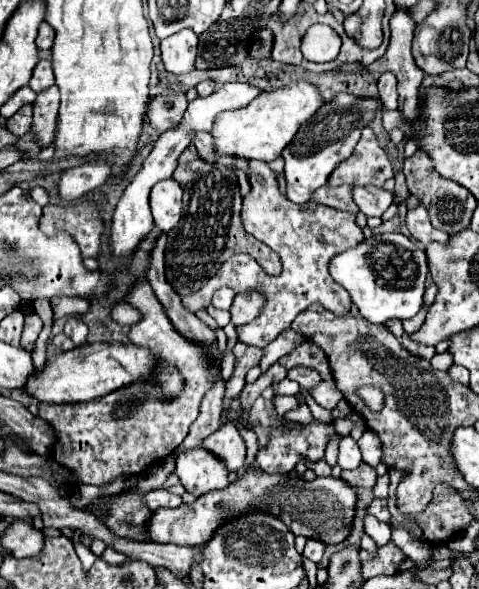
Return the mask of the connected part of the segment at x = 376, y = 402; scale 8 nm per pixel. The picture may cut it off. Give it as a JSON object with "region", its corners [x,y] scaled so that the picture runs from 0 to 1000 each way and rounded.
{"region":[[[747,657],[747,674],[760,681],[760,688],[768,688],[772,698],[793,698],[802,691],[802,667],[793,664],[793,657]]]}

